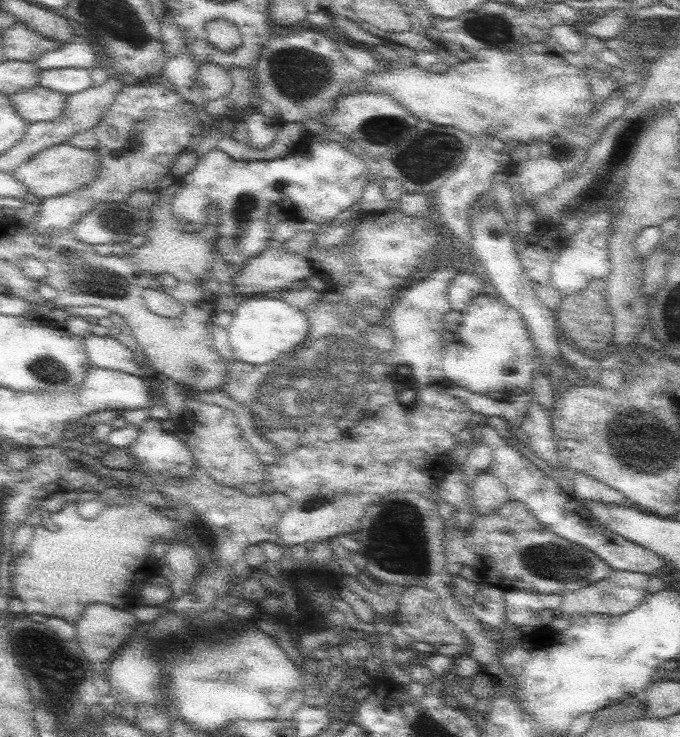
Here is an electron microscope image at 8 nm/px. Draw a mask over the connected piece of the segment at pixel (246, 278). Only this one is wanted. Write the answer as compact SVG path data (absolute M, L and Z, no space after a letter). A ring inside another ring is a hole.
M271 240L256 258L249 260L246 266L232 276L236 282L236 292L242 296L252 296L252 294L264 294L289 288L298 280L308 279L314 272L307 253L286 252L282 249L282 244Z

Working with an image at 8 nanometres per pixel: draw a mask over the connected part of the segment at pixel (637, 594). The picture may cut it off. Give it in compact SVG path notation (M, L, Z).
M612 570L610 576L605 580L598 581L584 588L573 590L572 592L563 591L563 603L558 610L560 616L578 615L612 615L620 616L634 610L642 604L649 595L647 585L651 576L642 572L628 572Z

